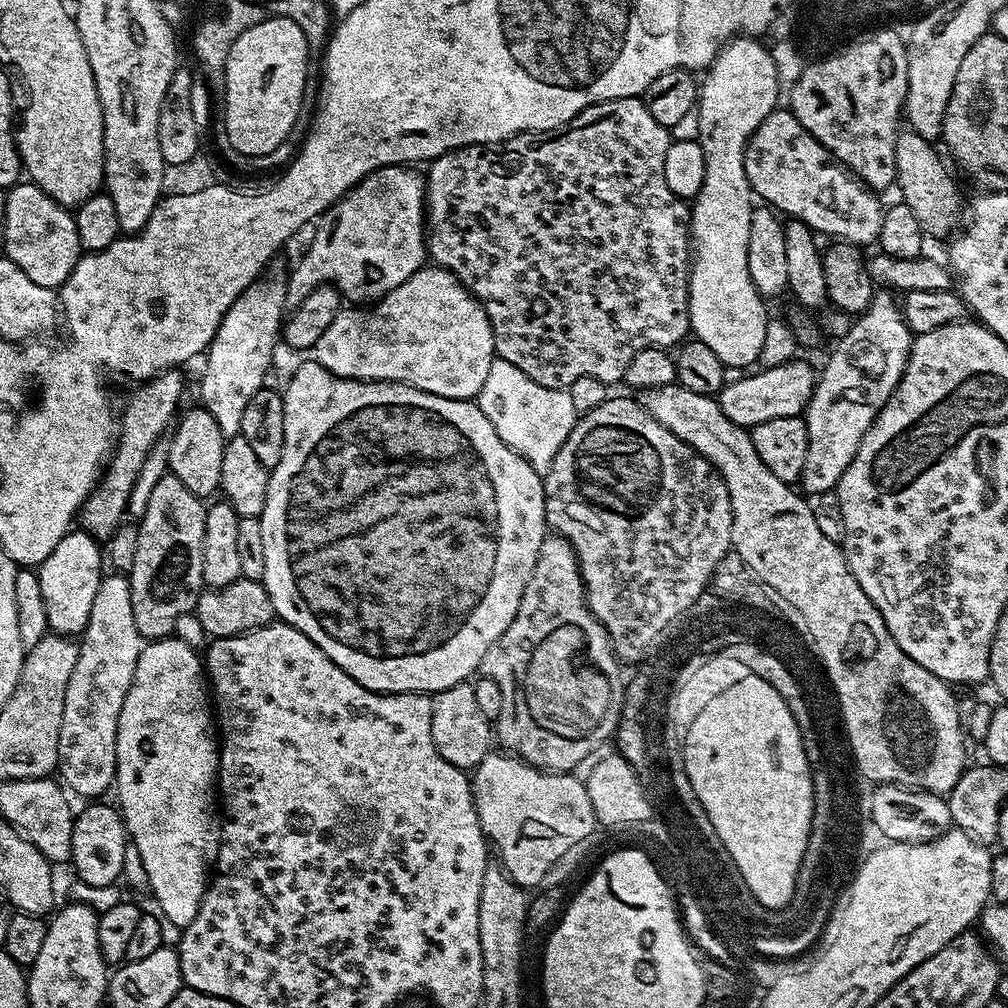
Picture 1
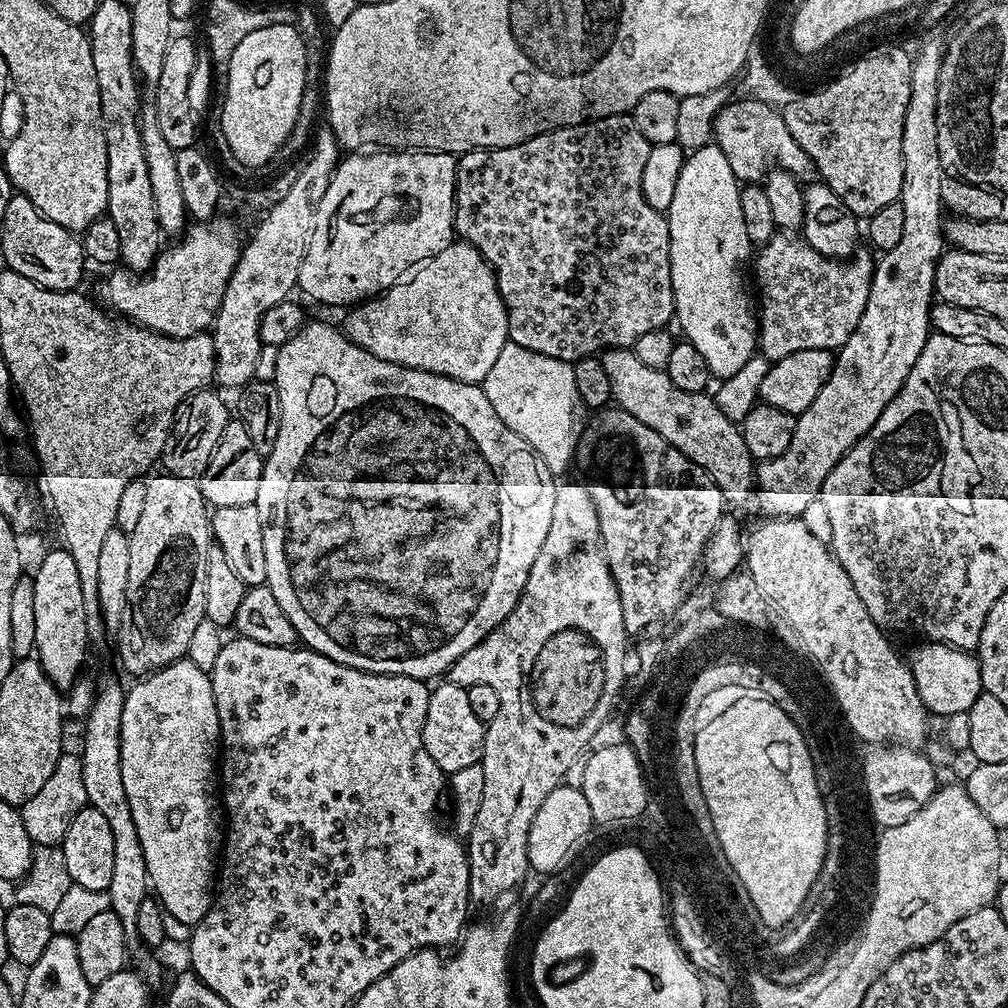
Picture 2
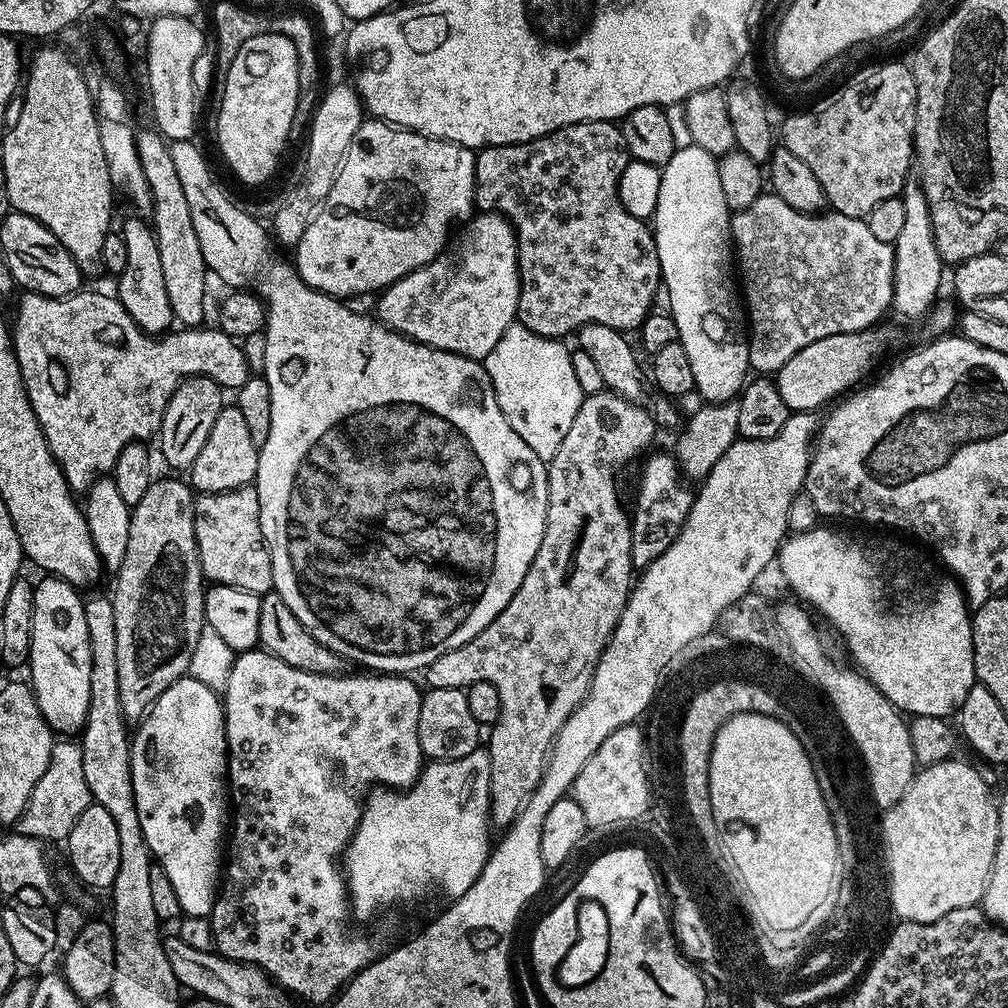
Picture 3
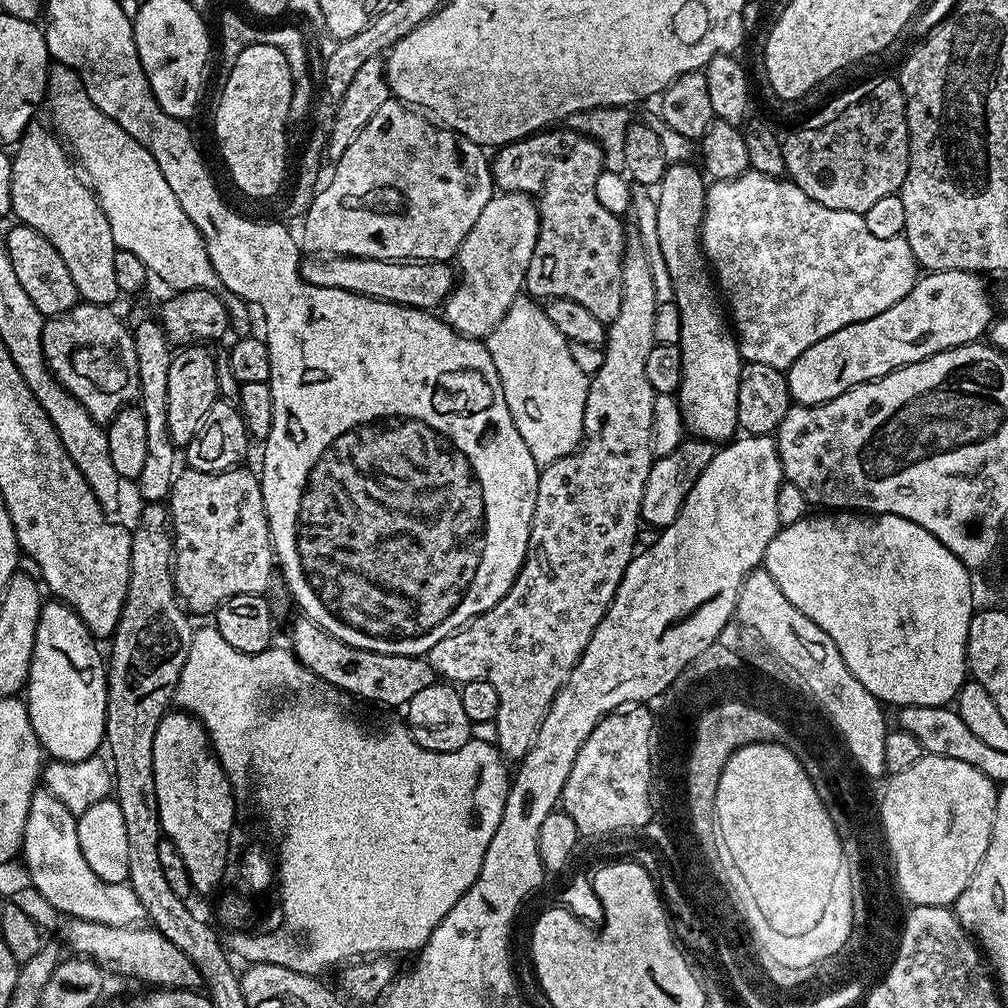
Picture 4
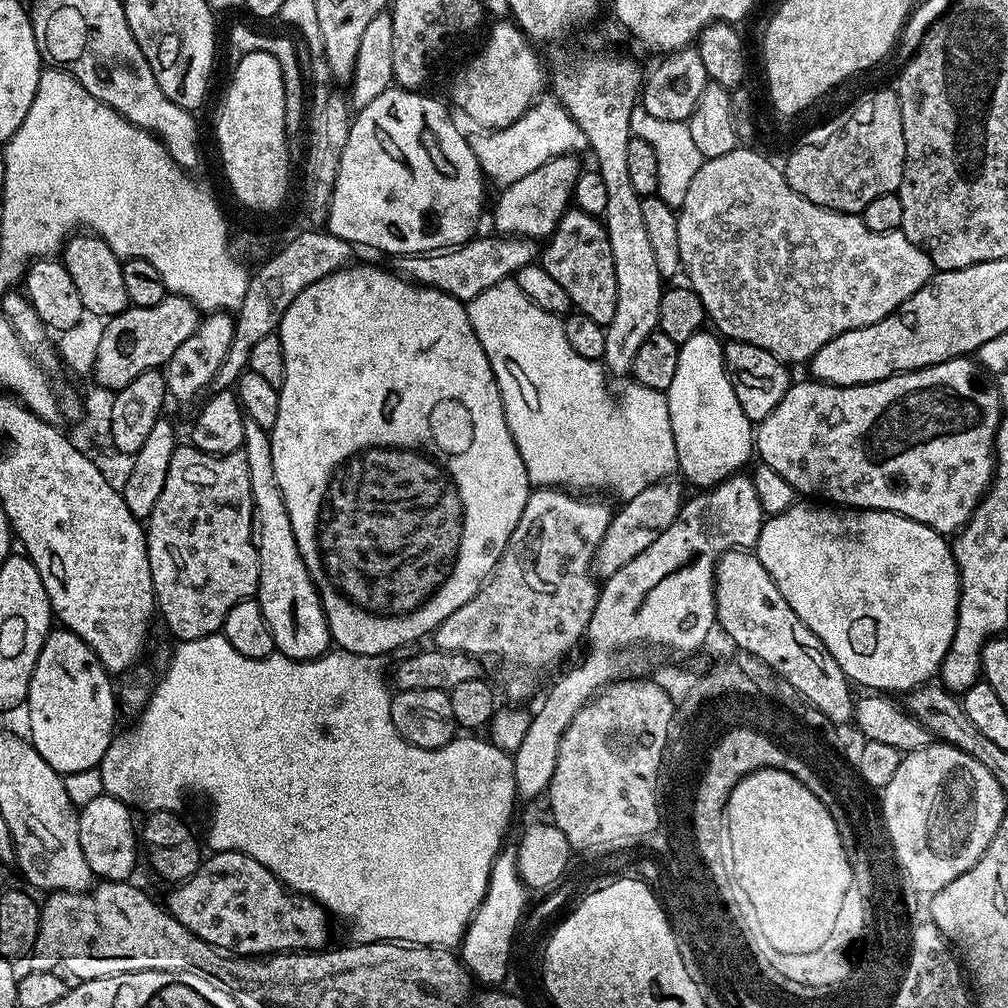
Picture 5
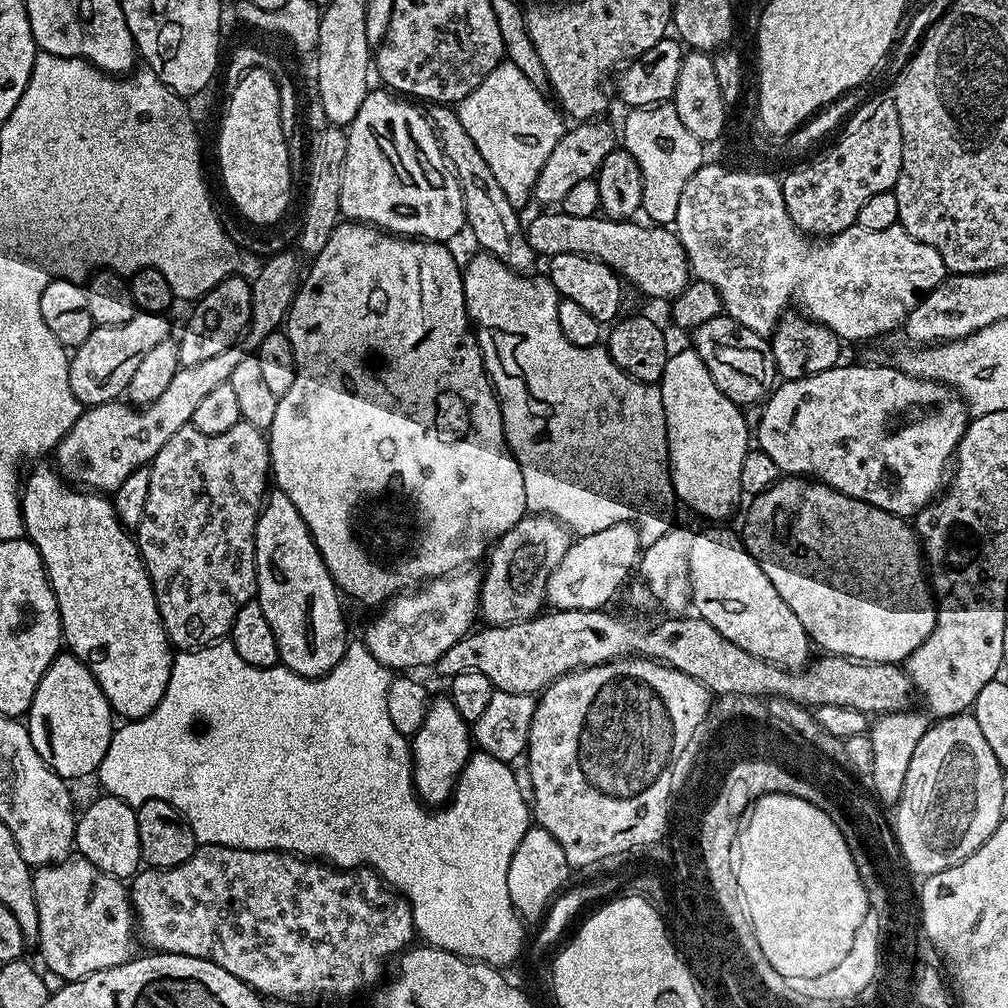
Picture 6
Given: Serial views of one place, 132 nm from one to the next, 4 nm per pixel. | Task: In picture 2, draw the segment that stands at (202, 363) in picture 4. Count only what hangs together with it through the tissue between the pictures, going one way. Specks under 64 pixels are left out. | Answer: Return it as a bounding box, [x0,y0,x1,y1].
[162,387,230,481]

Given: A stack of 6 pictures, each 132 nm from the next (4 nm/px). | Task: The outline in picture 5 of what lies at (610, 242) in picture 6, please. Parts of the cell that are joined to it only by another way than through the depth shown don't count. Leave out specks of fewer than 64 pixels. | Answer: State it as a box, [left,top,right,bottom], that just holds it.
[394,236,542,302]

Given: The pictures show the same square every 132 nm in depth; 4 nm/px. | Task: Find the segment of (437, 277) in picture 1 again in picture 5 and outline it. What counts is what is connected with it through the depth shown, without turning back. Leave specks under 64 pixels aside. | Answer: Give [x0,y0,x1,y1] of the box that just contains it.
[496,154,582,238]

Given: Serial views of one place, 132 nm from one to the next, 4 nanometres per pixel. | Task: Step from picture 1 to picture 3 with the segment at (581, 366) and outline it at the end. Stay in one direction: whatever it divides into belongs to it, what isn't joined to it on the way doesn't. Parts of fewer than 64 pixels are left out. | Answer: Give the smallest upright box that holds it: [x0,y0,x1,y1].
[475,120,662,340]

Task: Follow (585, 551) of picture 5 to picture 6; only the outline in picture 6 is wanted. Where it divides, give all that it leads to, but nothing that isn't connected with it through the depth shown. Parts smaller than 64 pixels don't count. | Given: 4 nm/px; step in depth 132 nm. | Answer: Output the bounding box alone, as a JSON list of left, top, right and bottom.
[479,514,569,626]

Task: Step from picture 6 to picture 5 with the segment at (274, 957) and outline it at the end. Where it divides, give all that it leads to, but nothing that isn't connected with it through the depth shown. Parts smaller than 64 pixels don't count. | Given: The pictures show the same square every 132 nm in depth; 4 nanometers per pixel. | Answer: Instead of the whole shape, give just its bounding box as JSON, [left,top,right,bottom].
[166,852,330,956]

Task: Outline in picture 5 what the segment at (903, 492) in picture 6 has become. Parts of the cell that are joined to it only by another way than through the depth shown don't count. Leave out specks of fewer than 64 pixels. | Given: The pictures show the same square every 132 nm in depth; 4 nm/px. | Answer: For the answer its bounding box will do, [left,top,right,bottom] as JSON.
[754,356,1002,534]

